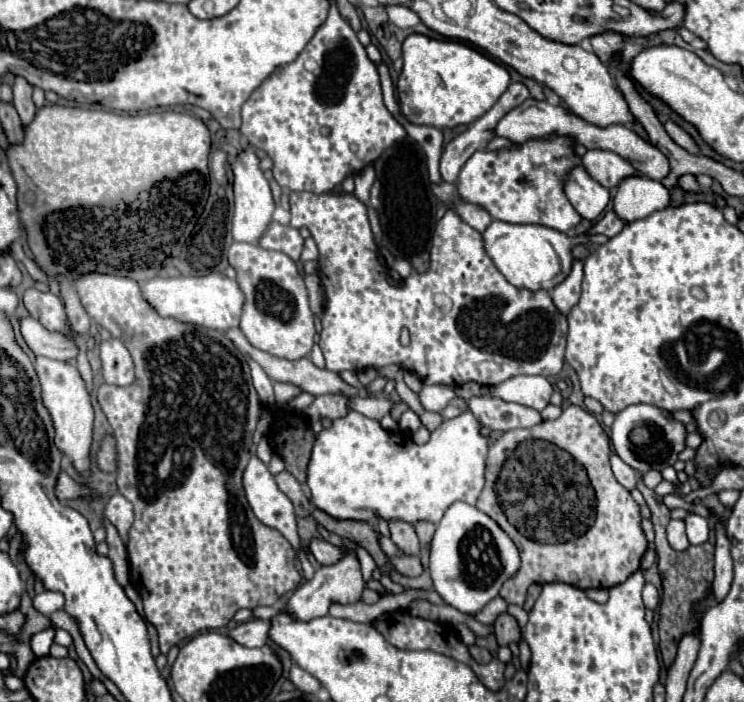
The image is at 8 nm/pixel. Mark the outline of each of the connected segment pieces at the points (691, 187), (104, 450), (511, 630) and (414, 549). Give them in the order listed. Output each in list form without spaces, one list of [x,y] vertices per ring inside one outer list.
[[[681,175],[677,179],[677,187],[681,187],[683,191],[691,191],[691,193],[699,193],[701,191],[701,185],[699,185],[695,175]]]
[[[107,437],[107,439],[101,443],[99,469],[101,469],[101,471],[115,471],[115,457],[117,457],[115,439],[113,439],[113,437]]]
[[[507,611],[501,613],[493,623],[493,635],[497,637],[499,645],[509,645],[511,641],[517,643],[521,639],[521,631],[519,631],[519,625],[517,625],[515,617],[509,615]]]
[[[393,521],[389,525],[391,529],[391,539],[393,543],[407,555],[417,555],[419,553],[419,541],[417,541],[417,535],[415,535],[415,529],[413,525],[409,523],[403,523],[403,521]]]

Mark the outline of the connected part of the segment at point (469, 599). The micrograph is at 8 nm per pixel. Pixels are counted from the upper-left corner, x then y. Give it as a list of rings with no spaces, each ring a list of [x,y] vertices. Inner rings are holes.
[[[463,501],[453,503],[445,511],[445,515],[433,535],[433,541],[431,541],[429,571],[431,571],[435,591],[441,595],[441,599],[447,605],[459,609],[465,615],[471,615],[471,617],[477,615],[499,593],[505,579],[515,575],[517,569],[519,569],[519,551],[517,551],[515,543],[509,539],[509,535],[491,517],[487,517],[483,511],[479,511],[477,507],[467,505]]]

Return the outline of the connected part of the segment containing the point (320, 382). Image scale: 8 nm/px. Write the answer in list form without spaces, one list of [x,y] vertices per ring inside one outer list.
[[[229,329],[229,331],[227,331],[227,337],[239,347],[239,351],[243,351],[243,353],[249,355],[251,359],[255,359],[255,361],[265,369],[265,373],[267,373],[273,381],[291,383],[291,385],[295,385],[295,387],[299,387],[301,391],[307,391],[307,393],[311,393],[311,395],[325,395],[325,393],[357,395],[357,393],[359,393],[359,389],[353,387],[353,385],[349,385],[349,383],[345,383],[345,381],[341,379],[339,373],[335,373],[335,371],[327,371],[327,369],[319,369],[319,367],[315,367],[307,357],[305,357],[305,359],[299,359],[299,361],[287,361],[287,359],[273,357],[273,355],[269,355],[269,353],[265,353],[265,351],[255,349],[255,347],[245,339],[245,335],[241,333],[241,329]]]

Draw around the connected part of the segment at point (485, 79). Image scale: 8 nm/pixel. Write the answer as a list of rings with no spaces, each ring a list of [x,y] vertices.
[[[411,33],[403,41],[403,71],[397,81],[401,113],[407,121],[431,127],[467,125],[487,113],[509,87],[509,71],[471,45]]]

